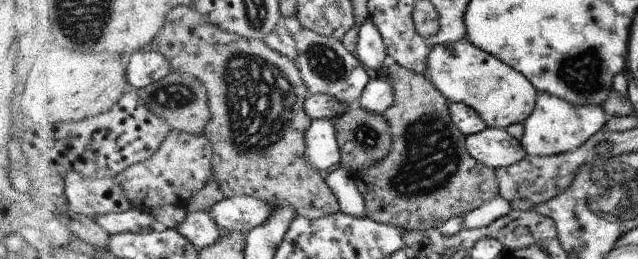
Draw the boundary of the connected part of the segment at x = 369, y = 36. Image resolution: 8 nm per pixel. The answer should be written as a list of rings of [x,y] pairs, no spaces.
[[[368,17],[363,24],[358,25],[358,41],[356,58],[364,63],[373,74],[380,74],[382,67],[389,61],[388,47],[384,38],[377,30],[375,23]]]

